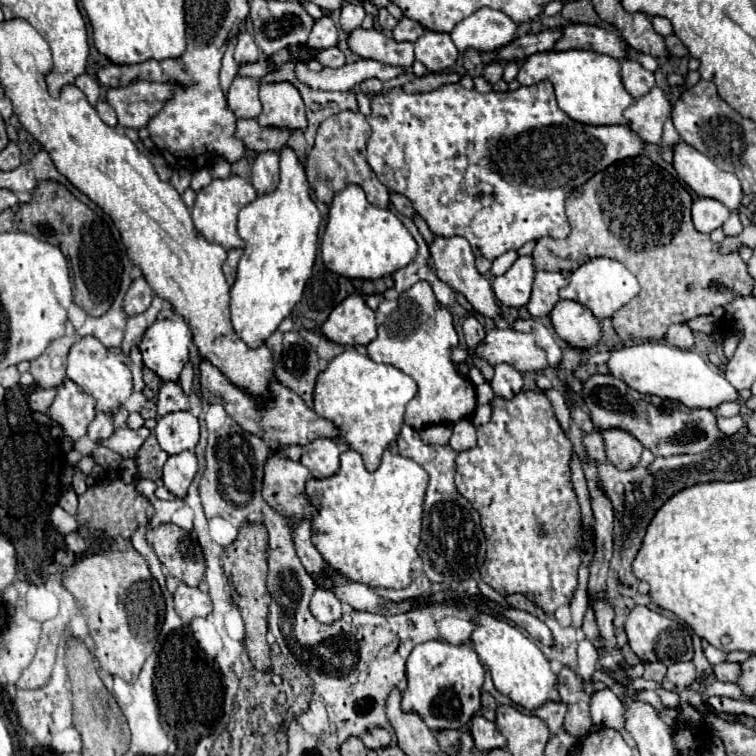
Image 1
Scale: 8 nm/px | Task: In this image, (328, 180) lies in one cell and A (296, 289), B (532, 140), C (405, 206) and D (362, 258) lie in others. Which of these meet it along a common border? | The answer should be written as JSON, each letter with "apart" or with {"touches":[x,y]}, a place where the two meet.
{"A":{"touches":[306,175]},"B":{"touches":[368,162]},"C":{"touches":[389,200]},"D":{"touches":[365,194]}}

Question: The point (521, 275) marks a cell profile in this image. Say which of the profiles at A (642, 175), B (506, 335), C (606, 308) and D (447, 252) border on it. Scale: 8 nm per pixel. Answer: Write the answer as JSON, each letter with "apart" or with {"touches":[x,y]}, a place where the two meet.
{"A":{"touches":[532,263]},"B":"apart","C":"apart","D":{"touches":[495,295]}}

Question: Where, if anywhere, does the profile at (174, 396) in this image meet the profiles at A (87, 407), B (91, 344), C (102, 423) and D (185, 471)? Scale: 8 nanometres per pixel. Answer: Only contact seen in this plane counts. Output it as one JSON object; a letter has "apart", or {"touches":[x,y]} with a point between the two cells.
{"A":"apart","B":"apart","C":"apart","D":"apart"}

